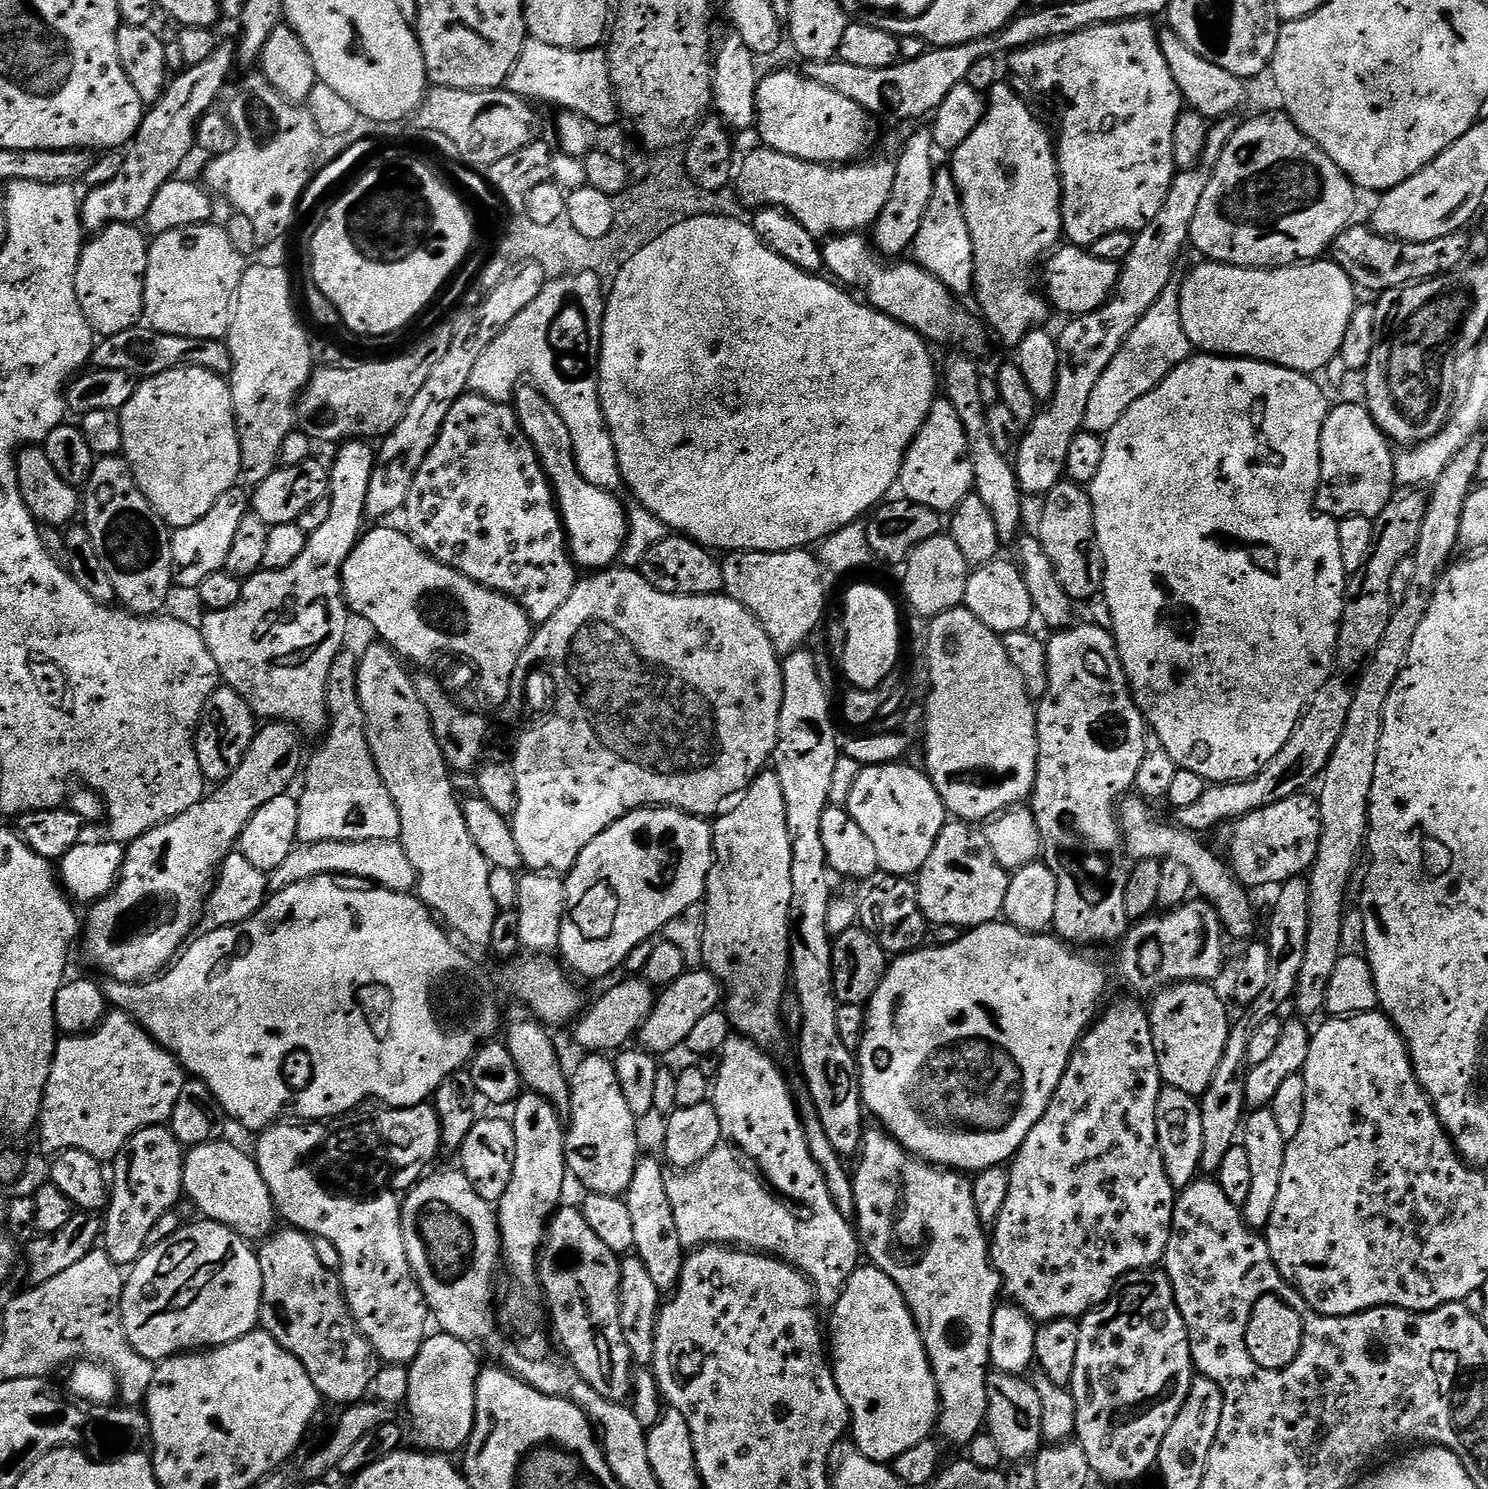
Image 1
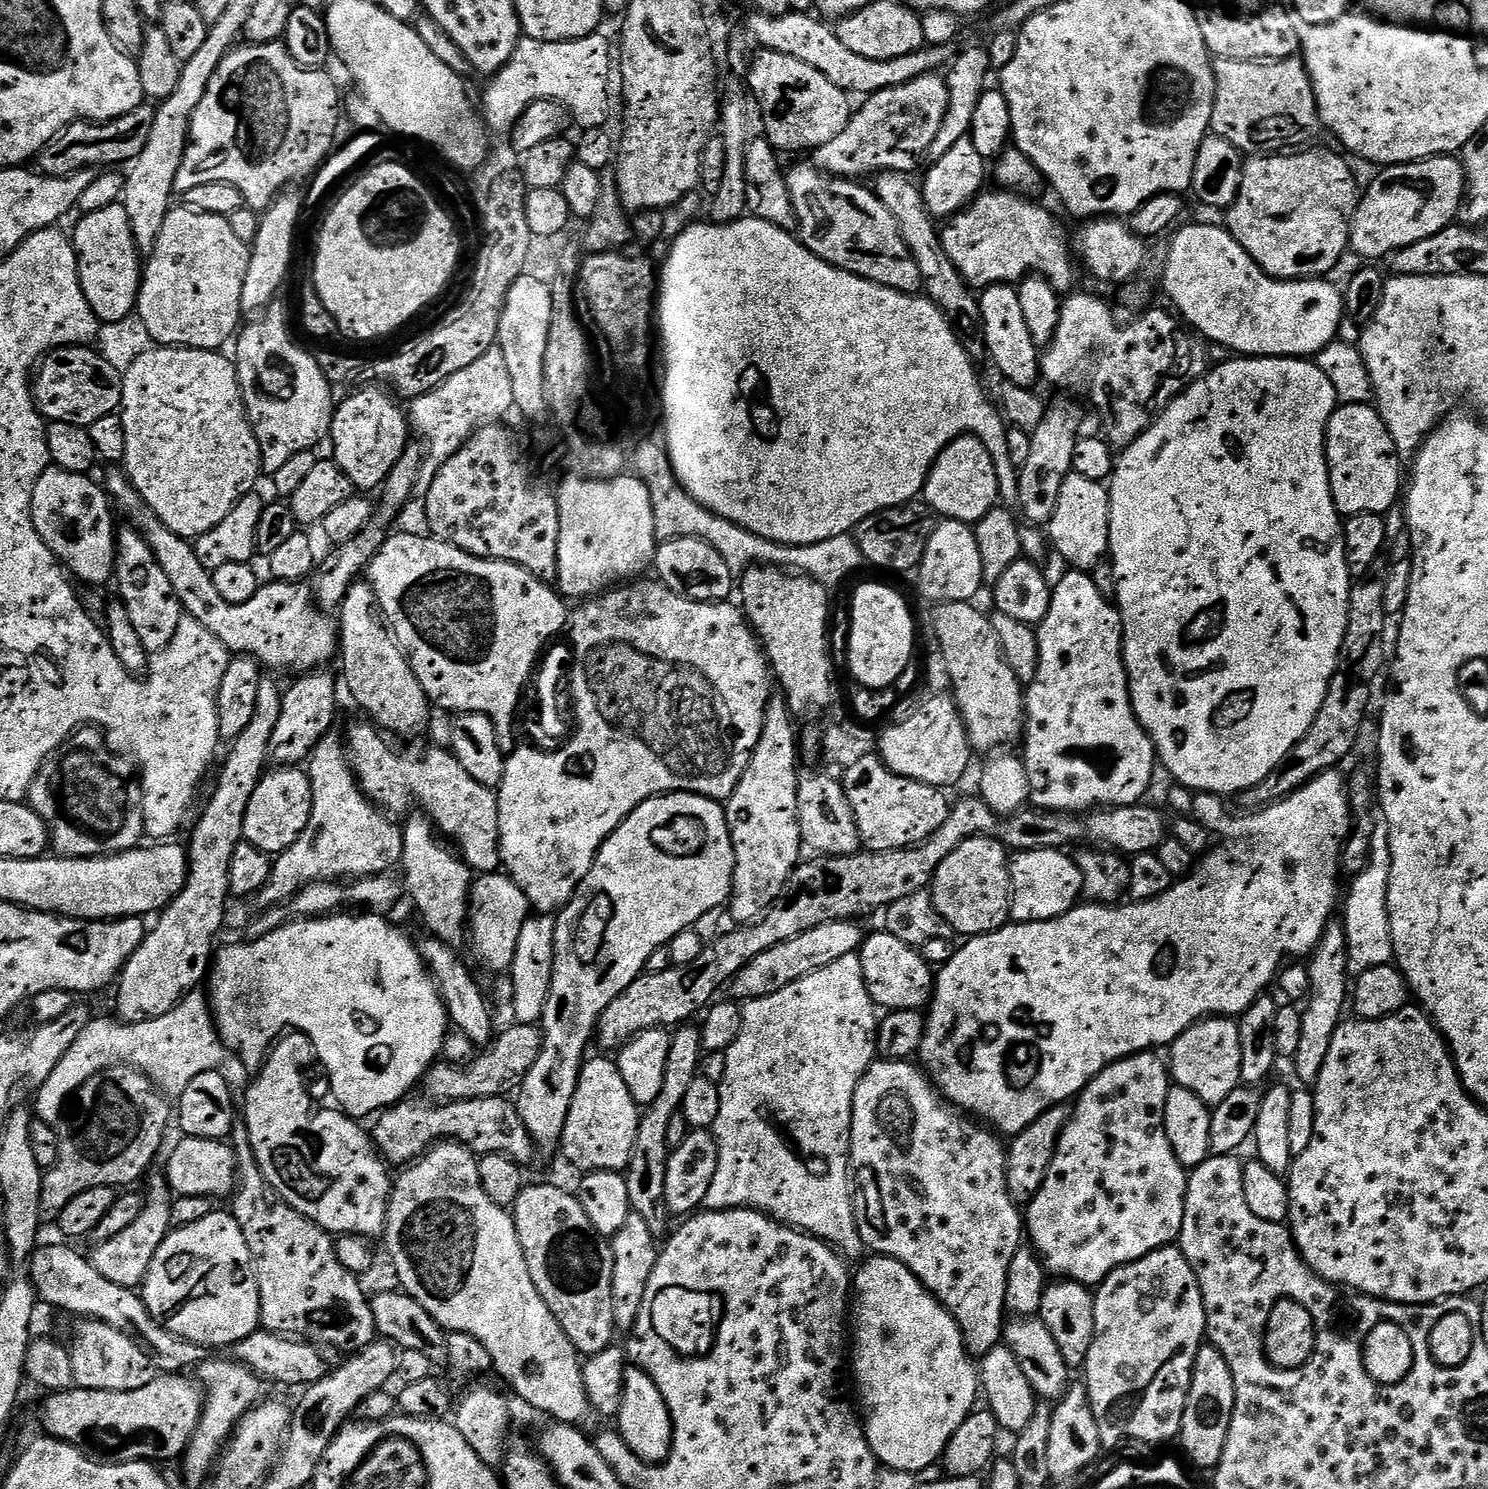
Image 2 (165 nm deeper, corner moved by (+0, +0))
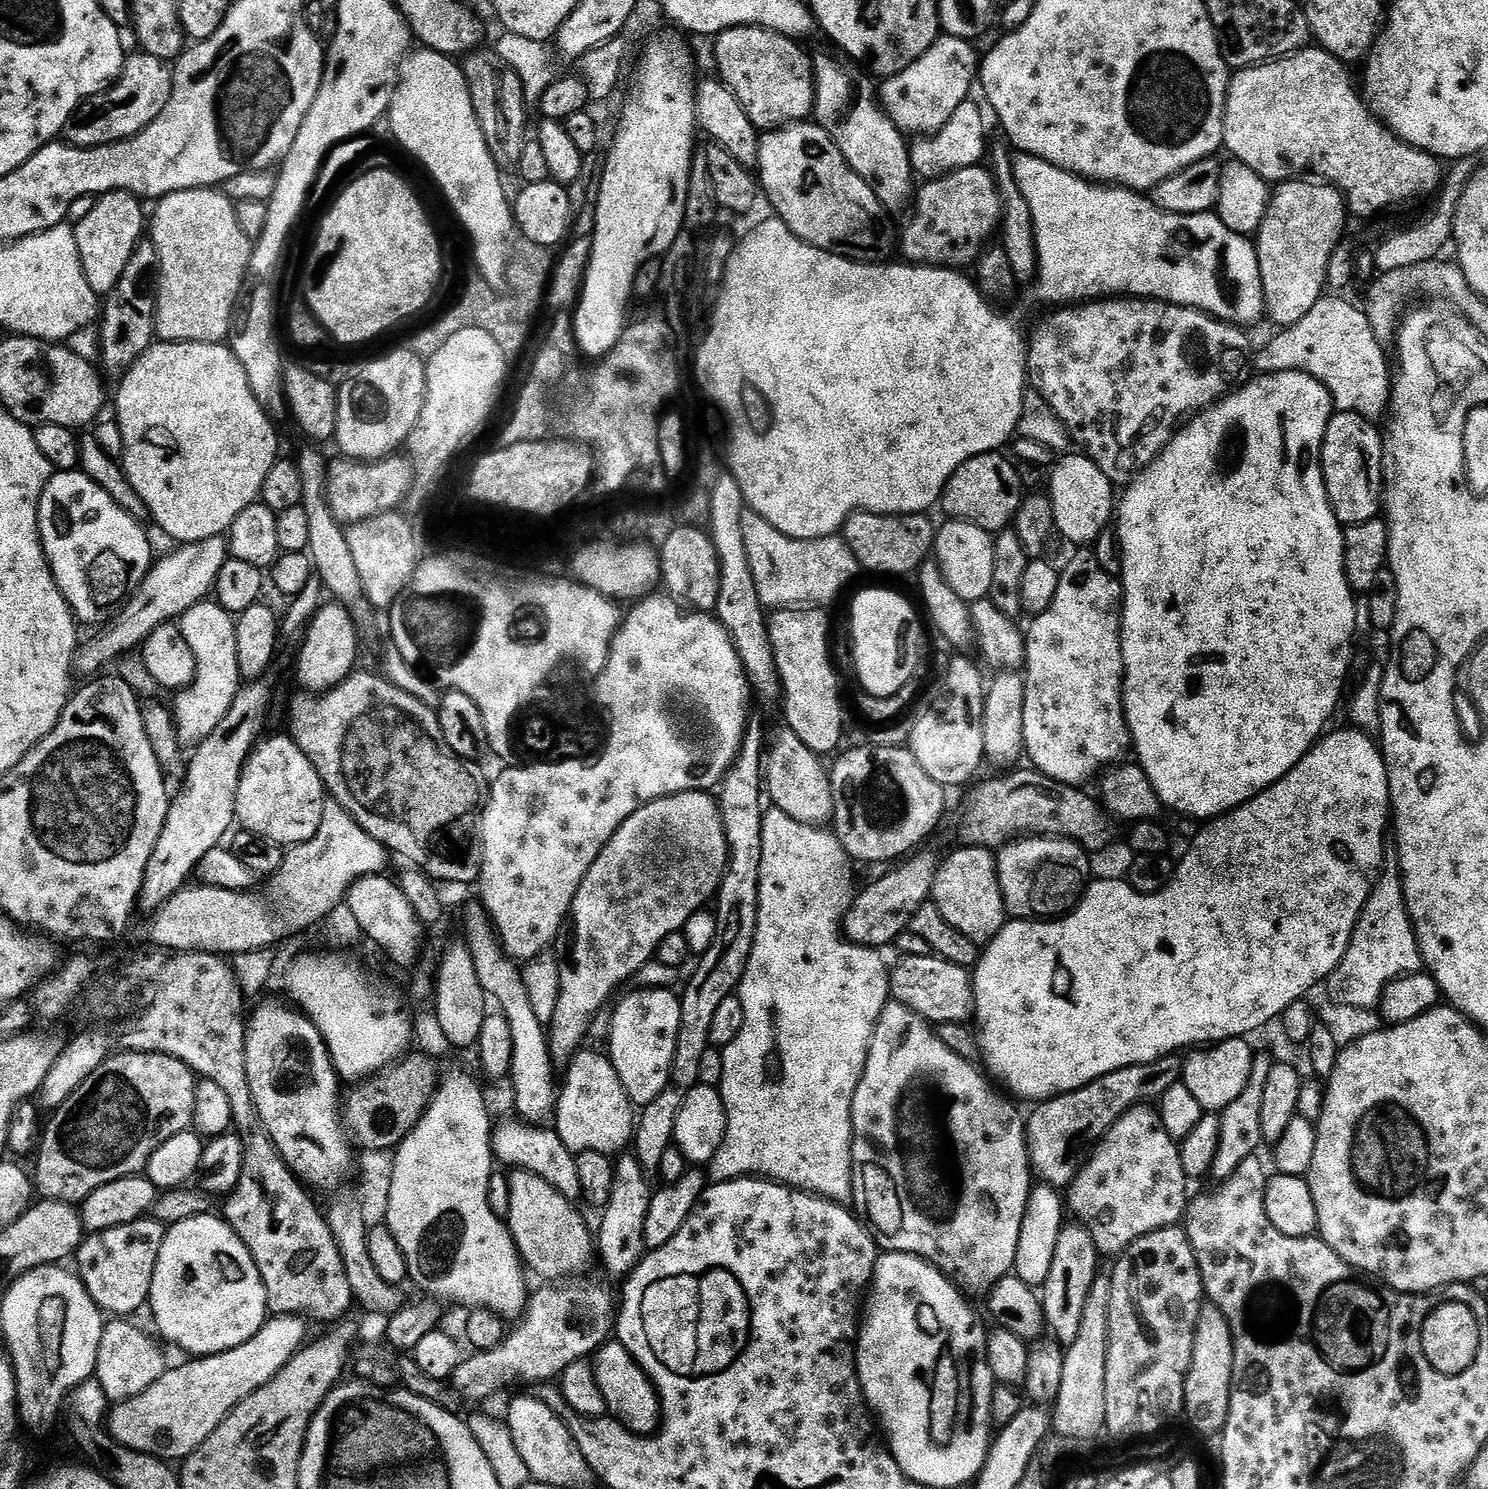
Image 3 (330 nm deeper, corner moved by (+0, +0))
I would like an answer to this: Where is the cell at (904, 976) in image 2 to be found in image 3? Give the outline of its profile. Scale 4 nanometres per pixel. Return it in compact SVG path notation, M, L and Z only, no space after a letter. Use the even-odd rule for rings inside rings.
M901 955L899 959L896 968L894 964L890 972L890 996L895 1003L906 1006L933 1026L944 1023L963 1025L973 1015L969 969L954 966L949 960L933 955L926 958Z

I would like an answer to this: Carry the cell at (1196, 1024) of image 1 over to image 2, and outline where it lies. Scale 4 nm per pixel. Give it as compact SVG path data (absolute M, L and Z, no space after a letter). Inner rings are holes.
M1214 1016L1199 1020L1170 1045L1170 1076L1177 1085L1196 1094L1207 1106L1221 1104L1235 1088L1241 1087L1242 1042L1235 1019Z

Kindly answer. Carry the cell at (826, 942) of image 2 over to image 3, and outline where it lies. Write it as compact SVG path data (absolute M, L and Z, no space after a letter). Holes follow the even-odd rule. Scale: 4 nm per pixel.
M915 856L904 862L909 864L901 863L896 866L901 868L886 873L877 884L859 889L850 910L844 915L842 925L843 935L849 944L858 944L861 948L877 950L883 949L883 944L891 945L911 925L912 915L923 904L929 903L938 860L937 857L932 856Z

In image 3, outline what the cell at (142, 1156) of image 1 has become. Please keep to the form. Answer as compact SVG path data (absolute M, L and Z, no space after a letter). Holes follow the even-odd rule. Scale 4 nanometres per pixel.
M145 1218L99 1233L100 1244L81 1243L74 1264L77 1264L78 1275L90 1298L101 1312L116 1318L128 1318L133 1315L131 1312L149 1303L154 1266L158 1266L158 1254L162 1250L165 1231L165 1225Z

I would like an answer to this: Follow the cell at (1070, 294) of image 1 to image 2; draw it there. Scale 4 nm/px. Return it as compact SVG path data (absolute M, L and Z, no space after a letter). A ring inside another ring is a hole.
M981 191L968 207L951 217L940 234L950 262L954 262L969 288L983 290L991 284L1016 286L1032 273L1048 280L1056 293L1071 293L1076 284L1077 261L1059 222L1046 209L1031 204L1031 199L1015 191L988 191Z

